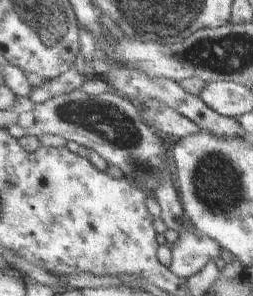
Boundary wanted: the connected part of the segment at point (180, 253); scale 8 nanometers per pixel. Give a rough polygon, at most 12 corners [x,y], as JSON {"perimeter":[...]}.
{"perimeter":[[184,229],[170,269],[186,280],[222,257],[207,233]]}

